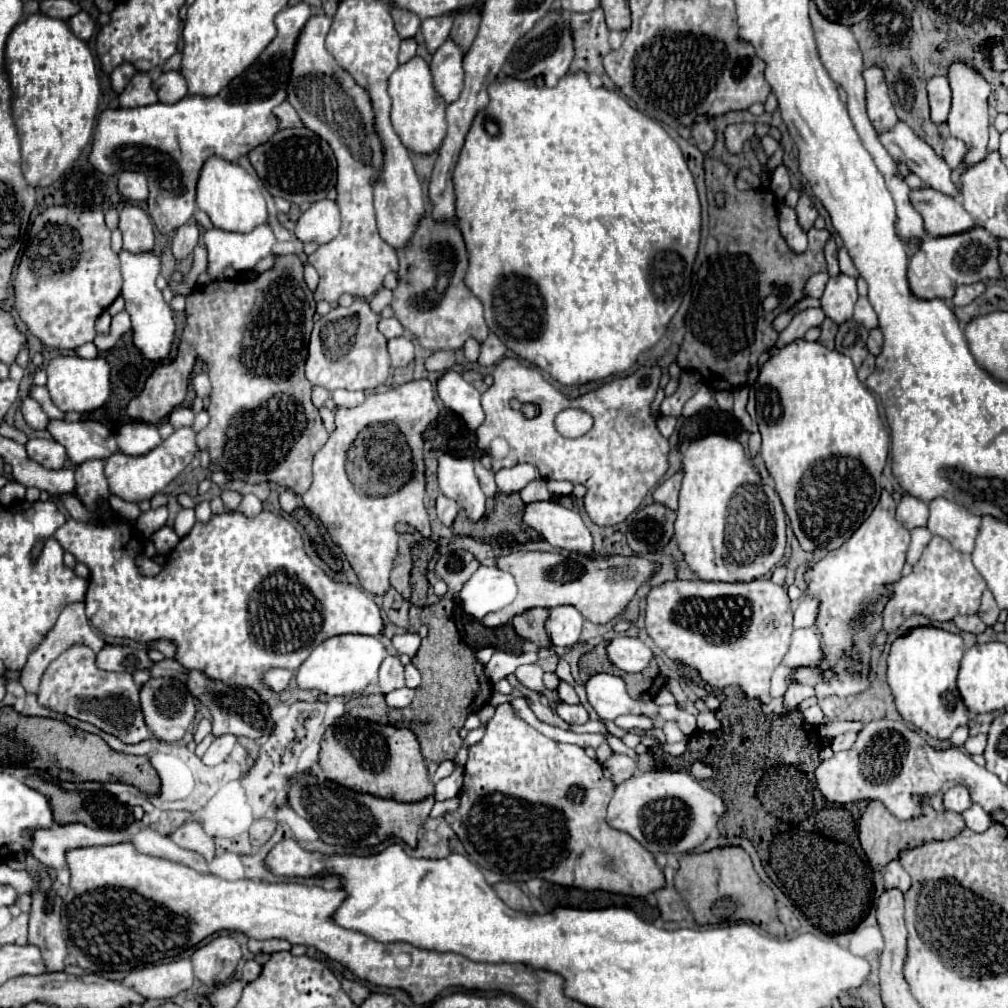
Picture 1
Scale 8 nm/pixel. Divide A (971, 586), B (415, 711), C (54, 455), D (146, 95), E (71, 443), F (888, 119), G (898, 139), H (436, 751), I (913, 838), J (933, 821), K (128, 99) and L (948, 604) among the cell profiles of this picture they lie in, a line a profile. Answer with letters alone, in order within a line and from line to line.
A L
B H
C
D K
E
F
G
I J

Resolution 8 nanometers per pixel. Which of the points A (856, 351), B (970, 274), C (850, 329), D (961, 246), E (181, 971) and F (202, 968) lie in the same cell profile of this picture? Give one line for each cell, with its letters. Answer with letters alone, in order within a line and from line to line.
A C
B D
E
F

